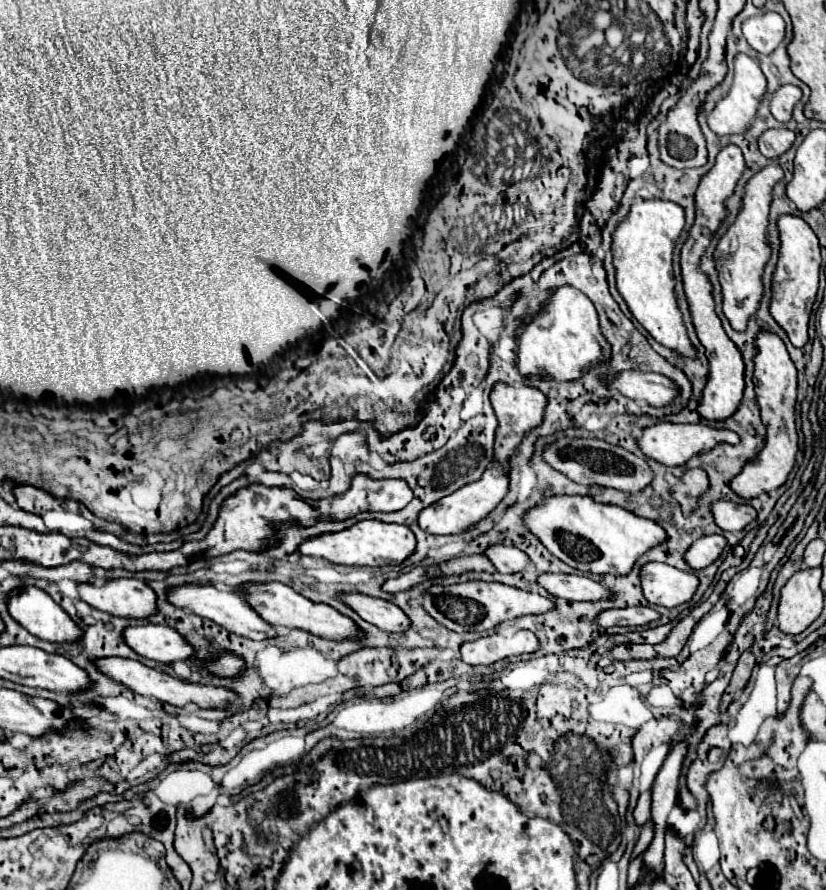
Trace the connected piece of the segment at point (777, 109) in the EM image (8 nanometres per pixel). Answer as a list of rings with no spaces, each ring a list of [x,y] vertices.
[[[781,85],[781,89],[777,89],[769,101],[769,109],[771,115],[777,121],[789,121],[791,119],[791,111],[793,105],[801,99],[801,89],[795,85]]]

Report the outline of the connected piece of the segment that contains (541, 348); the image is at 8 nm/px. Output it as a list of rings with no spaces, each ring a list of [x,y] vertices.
[[[561,285],[553,289],[549,297],[541,303],[541,311],[533,315],[529,323],[521,323],[517,327],[517,369],[521,375],[541,375],[545,379],[567,381],[581,377],[589,365],[605,359],[609,359],[609,343],[601,335],[597,311],[589,297],[583,295],[579,289],[573,289],[571,285]]]

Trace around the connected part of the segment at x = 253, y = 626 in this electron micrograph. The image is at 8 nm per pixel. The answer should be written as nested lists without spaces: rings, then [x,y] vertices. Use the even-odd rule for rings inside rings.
[[[183,583],[183,585],[175,585],[175,587],[169,587],[167,589],[167,601],[175,607],[181,607],[181,609],[191,609],[193,613],[201,615],[201,617],[207,617],[215,623],[219,623],[221,627],[237,633],[237,635],[243,635],[243,637],[249,637],[249,639],[269,639],[269,637],[275,637],[277,631],[275,627],[271,627],[269,623],[265,623],[247,603],[245,599],[241,599],[241,595],[237,595],[235,591],[231,589],[217,589],[213,585],[199,585],[199,583]]]

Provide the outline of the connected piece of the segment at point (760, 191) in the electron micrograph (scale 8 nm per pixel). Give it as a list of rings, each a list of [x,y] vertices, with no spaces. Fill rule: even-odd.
[[[773,163],[773,165],[767,165],[765,169],[759,169],[747,181],[741,197],[741,209],[735,221],[725,231],[725,235],[719,239],[719,245],[713,255],[715,269],[719,273],[721,293],[723,293],[723,315],[729,319],[735,331],[745,331],[747,319],[755,313],[759,299],[763,295],[761,275],[771,255],[771,247],[765,241],[765,227],[767,227],[769,205],[771,205],[771,189],[781,177],[783,177],[783,169],[777,163]]]

